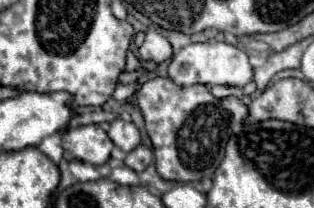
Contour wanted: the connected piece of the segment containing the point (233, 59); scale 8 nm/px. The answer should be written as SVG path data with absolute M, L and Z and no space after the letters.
M206 42L206 44L188 44L184 46L178 56L172 56L168 66L168 76L180 86L194 86L194 84L228 84L228 86L246 86L254 78L254 68L250 66L248 54L238 46L226 42Z

